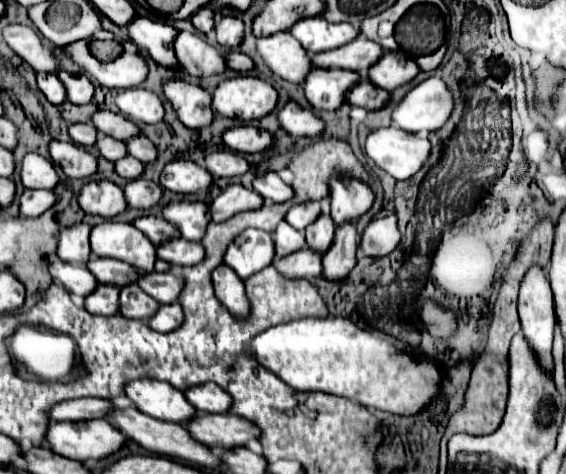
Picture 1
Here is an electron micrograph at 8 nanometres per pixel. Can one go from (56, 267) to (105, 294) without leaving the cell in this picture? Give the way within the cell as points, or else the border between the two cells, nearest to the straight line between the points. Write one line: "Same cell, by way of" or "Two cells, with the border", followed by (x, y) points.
Two cells, with the border (85, 307), (86, 297), (88, 297), (89, 294), (92, 294), (93, 290), (96, 290), (99, 284)

